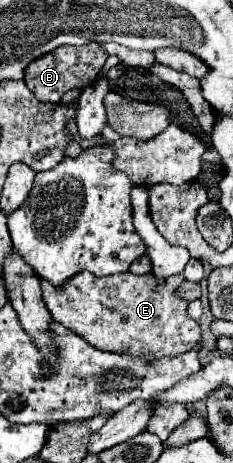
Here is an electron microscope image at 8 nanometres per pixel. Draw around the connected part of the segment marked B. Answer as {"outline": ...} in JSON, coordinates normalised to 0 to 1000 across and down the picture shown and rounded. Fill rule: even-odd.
{"outline":[[[378,93],[378,97],[343,97],[343,102],[309,102],[309,97],[266,97],[163,127],[146,127],[112,153],[103,153],[103,175],[112,188],[172,214],[172,218],[232,218],[249,222],[266,214],[266,205],[300,192],[361,192],[412,179],[421,158],[438,153],[446,136],[455,136],[464,114],[438,106],[438,93]]]}

